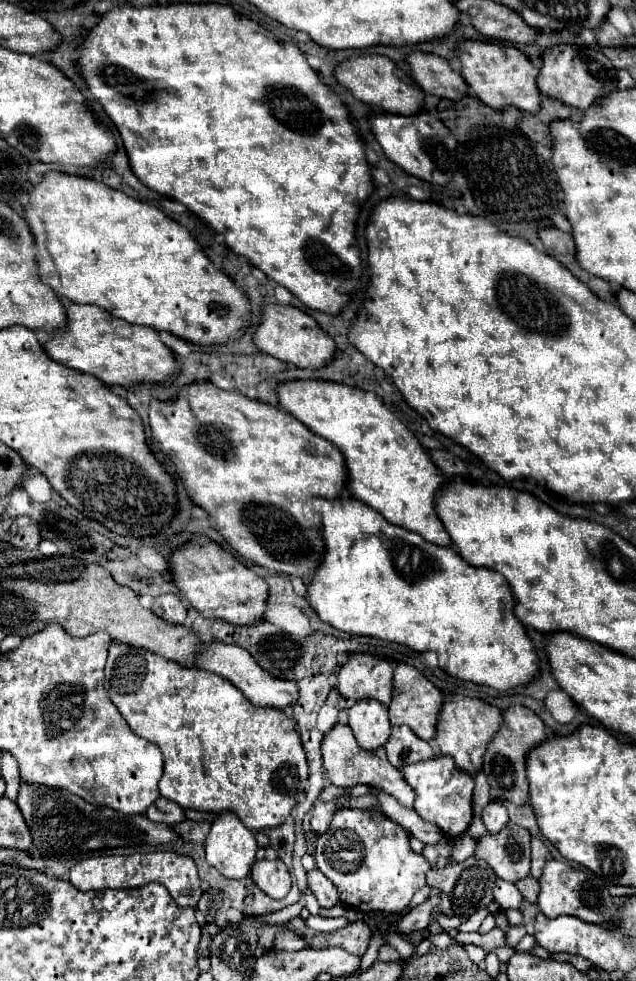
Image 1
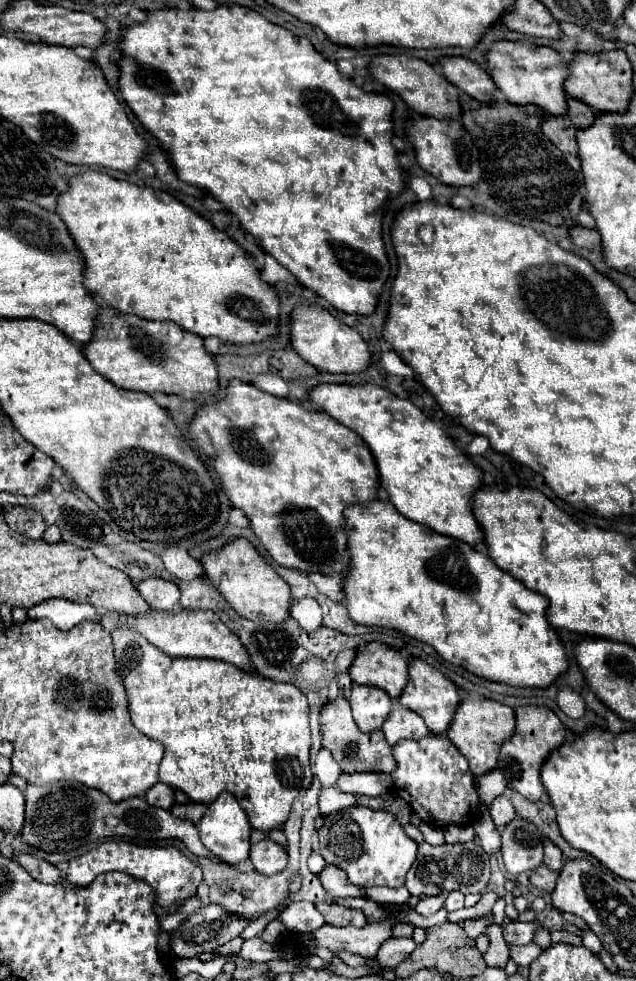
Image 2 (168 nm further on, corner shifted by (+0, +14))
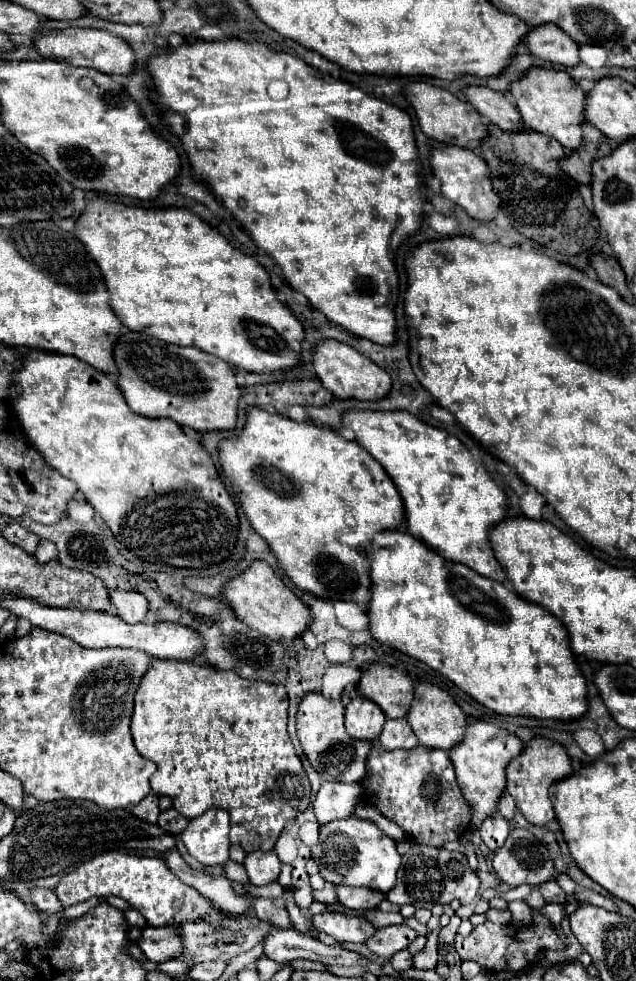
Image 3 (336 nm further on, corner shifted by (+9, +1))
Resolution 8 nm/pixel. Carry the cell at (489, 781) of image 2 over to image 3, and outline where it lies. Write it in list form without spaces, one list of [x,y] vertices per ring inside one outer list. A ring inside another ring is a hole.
[[[505,793],[505,795],[499,799],[499,807],[497,807],[497,811],[499,811],[505,819],[511,821],[513,815],[515,815],[515,811],[517,811],[517,809],[515,809],[515,801]]]

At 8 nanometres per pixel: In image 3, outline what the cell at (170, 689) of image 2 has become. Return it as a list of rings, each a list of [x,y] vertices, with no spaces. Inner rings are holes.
[[[155,659],[137,689],[131,719],[131,733],[139,755],[157,765],[151,789],[157,795],[171,797],[173,807],[187,819],[199,817],[207,809],[225,809],[231,815],[233,843],[239,843],[245,853],[271,851],[285,823],[305,811],[311,797],[309,779],[287,735],[287,705],[289,697],[283,685],[249,681],[235,671],[193,661]],[[247,809],[253,809],[253,819],[245,817]]]

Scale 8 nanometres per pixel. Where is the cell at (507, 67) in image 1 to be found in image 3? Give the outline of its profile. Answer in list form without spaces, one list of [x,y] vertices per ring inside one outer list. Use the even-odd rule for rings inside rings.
[[[531,69],[521,81],[511,85],[511,97],[517,101],[517,109],[523,123],[537,133],[555,137],[567,151],[577,151],[583,143],[581,125],[585,121],[585,97],[577,81],[565,71],[557,69]]]

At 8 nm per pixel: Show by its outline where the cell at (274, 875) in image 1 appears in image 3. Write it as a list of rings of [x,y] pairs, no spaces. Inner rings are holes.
[[[253,851],[245,857],[245,871],[253,885],[269,885],[281,873],[281,861],[275,851]]]

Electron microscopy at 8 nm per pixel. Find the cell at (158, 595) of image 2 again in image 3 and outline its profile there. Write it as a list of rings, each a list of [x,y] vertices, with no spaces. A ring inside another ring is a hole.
[[[111,591],[111,603],[125,623],[139,623],[147,615],[147,599],[137,591]]]

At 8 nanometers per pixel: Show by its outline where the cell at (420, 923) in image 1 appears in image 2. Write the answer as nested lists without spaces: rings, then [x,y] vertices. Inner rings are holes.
[[[430,896],[430,898],[420,898],[420,902],[416,904],[416,912],[422,916],[432,916],[440,910],[440,906],[444,904],[444,896]]]

